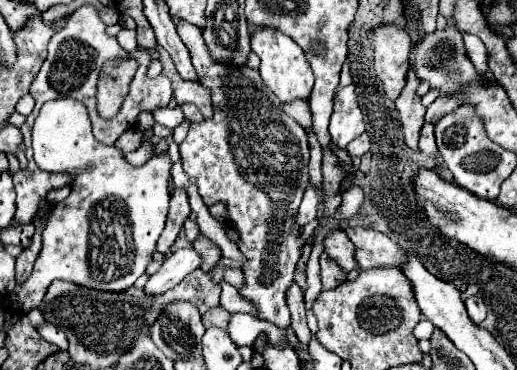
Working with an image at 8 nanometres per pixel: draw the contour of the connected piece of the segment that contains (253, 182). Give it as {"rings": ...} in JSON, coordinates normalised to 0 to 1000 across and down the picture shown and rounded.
{"rings":[[[340,46],[333,51],[340,62],[352,116],[364,127],[371,149],[371,176],[379,186],[383,219],[391,235],[406,246],[410,284],[414,284],[410,322],[395,322],[391,332],[368,332],[364,370],[348,392],[356,468],[383,500],[387,527],[402,559],[414,549],[437,554],[441,597],[464,635],[460,673],[476,700],[468,716],[472,776],[464,781],[464,797],[495,830],[499,862],[518,868],[542,889],[557,889],[561,851],[557,851],[549,792],[557,781],[557,765],[565,765],[569,722],[588,668],[588,651],[580,646],[584,608],[573,603],[573,576],[576,576],[584,527],[592,516],[592,489],[600,484],[596,478],[596,430],[600,430],[596,370],[588,349],[549,305],[545,278],[511,230],[495,186],[480,176],[453,181],[429,165],[414,165],[402,122],[391,105],[391,84],[368,62],[356,62],[352,51],[340,51]]]}

